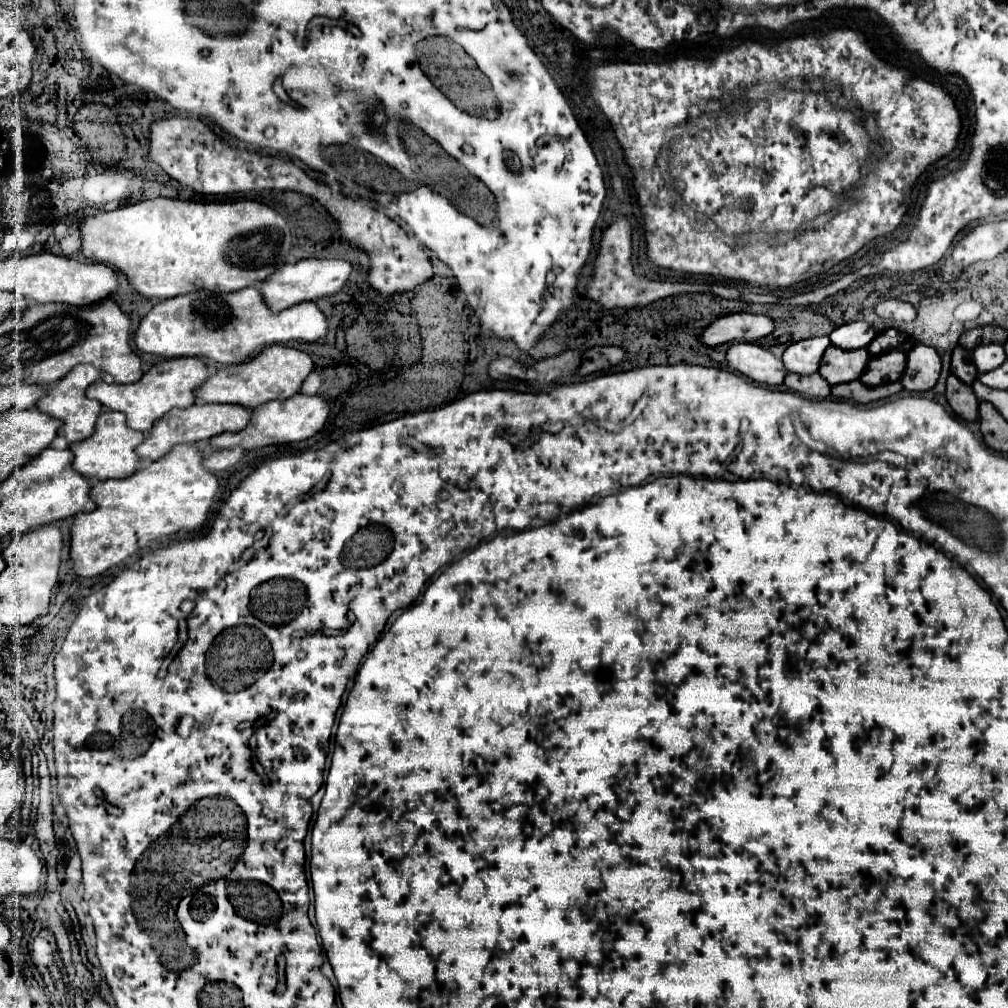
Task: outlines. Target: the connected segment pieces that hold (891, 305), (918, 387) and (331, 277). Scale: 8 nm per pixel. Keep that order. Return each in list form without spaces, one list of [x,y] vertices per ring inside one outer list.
[[[888,299],[876,305],[876,315],[882,319],[892,319],[900,323],[912,323],[916,319],[916,309],[900,299]]]
[[[918,345],[910,351],[906,371],[902,373],[900,383],[908,391],[928,391],[936,385],[940,377],[940,357],[936,349],[928,345]]]
[[[302,259],[298,263],[284,263],[282,267],[278,267],[278,271],[274,271],[274,275],[268,275],[262,281],[260,291],[262,291],[264,303],[276,315],[278,311],[292,307],[294,303],[316,301],[316,299],[338,293],[344,287],[344,283],[348,281],[350,273],[352,273],[352,265],[344,259]]]

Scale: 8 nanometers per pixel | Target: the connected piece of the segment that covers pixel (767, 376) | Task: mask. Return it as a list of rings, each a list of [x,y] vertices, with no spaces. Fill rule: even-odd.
[[[734,343],[726,351],[726,359],[730,367],[756,383],[780,385],[784,381],[784,375],[788,373],[780,359],[752,343]]]

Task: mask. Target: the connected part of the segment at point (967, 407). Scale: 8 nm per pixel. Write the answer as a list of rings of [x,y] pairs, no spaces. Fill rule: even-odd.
[[[950,375],[948,385],[946,385],[946,399],[954,413],[962,417],[964,421],[976,421],[978,419],[978,397],[974,395],[972,387],[962,383],[958,377]]]

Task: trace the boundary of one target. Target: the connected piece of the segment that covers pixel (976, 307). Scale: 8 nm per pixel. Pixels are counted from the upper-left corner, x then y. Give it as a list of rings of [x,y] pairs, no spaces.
[[[968,301],[968,303],[962,303],[962,305],[956,307],[954,317],[956,317],[958,321],[972,321],[972,319],[976,319],[976,317],[980,315],[980,311],[982,311],[982,303]]]

